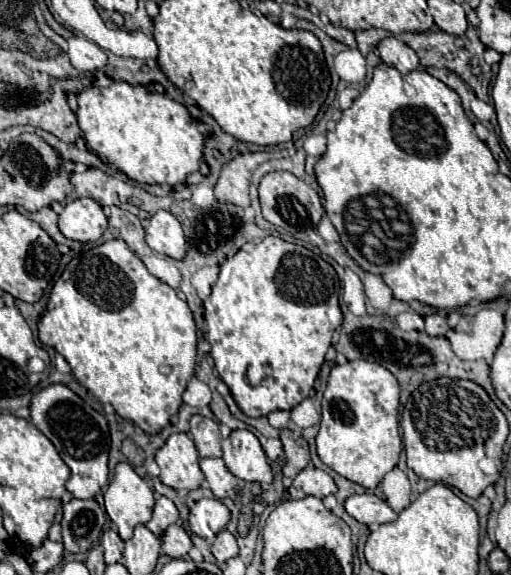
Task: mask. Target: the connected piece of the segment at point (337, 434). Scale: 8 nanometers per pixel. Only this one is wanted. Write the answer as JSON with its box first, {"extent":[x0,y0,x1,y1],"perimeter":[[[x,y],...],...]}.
{"extent":[317,359,403,491],"perimeter":[[[363,359],[335,365],[321,401],[321,427],[317,433],[321,461],[345,479],[373,491],[385,473],[397,465],[403,450],[399,404],[400,386],[391,371]]]}

